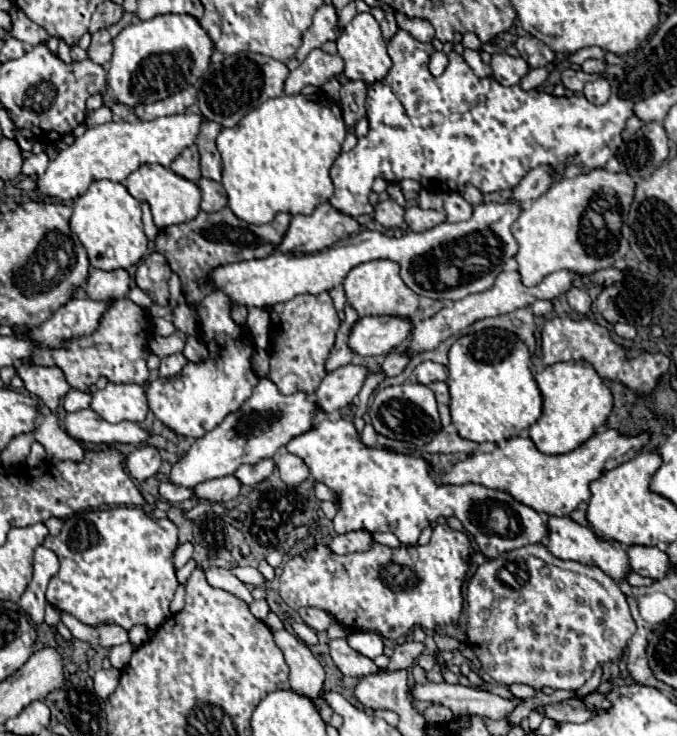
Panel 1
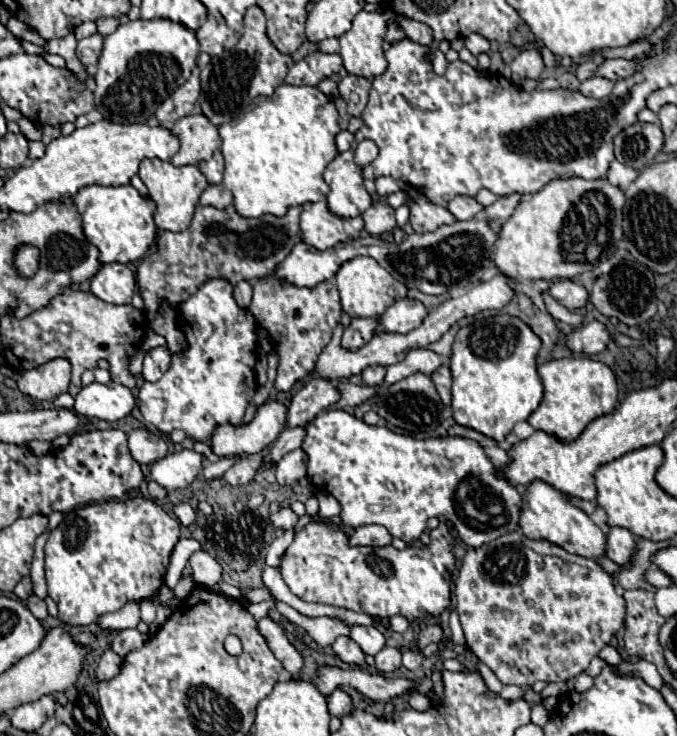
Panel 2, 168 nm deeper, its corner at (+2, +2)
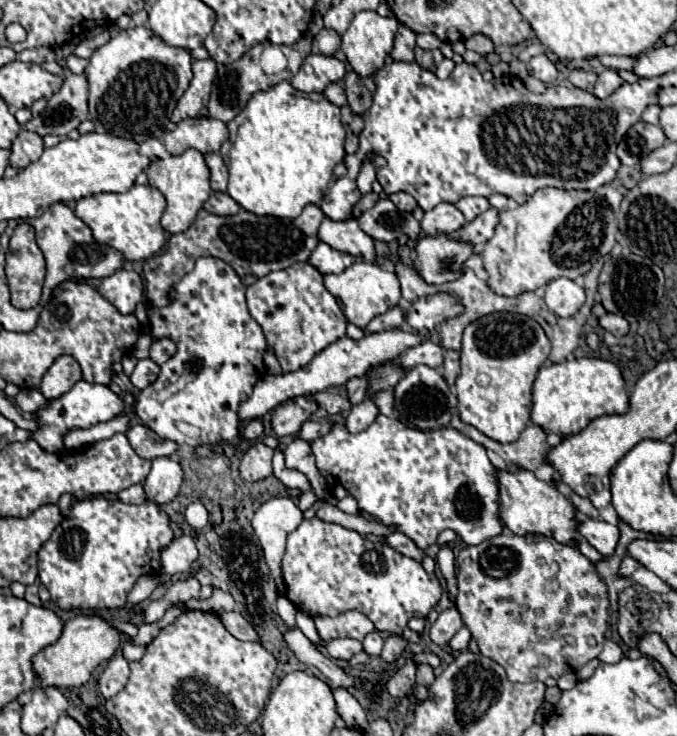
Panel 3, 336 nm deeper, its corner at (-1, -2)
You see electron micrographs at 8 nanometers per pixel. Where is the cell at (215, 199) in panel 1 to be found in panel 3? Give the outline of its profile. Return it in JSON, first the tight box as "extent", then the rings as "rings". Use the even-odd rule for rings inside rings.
{"extent":[205,192,241,216],"rings":[[[213,192],[205,202],[205,210],[217,216],[231,216],[237,214],[241,208],[239,204],[235,204],[235,200],[231,200],[231,196],[227,196],[227,192]]]}

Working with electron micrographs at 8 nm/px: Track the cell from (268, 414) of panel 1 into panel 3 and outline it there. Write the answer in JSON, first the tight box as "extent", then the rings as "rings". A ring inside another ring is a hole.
{"extent":[143,458,181,504],"rings":[[[155,458],[151,464],[151,470],[143,482],[147,500],[155,502],[155,504],[167,504],[171,502],[181,486],[181,466],[179,462],[171,460],[171,458]]]}

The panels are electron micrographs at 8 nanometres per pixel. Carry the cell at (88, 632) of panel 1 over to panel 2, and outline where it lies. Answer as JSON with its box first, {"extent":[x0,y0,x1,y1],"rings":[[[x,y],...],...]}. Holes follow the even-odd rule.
{"extent":[96,602,140,632],"rings":[[[128,602],[122,610],[104,614],[100,616],[100,620],[96,620],[100,632],[122,632],[128,628],[136,628],[138,622],[140,622],[140,608],[136,606],[136,602]]]}

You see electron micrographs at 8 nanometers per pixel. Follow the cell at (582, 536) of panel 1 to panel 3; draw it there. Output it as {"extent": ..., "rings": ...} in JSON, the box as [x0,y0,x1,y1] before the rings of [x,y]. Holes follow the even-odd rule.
{"extent":[495,470,577,544],"rings":[[[495,470],[499,476],[499,520],[503,526],[515,534],[543,534],[553,536],[557,542],[573,544],[577,542],[577,520],[573,504],[551,484],[539,480],[531,470]]]}

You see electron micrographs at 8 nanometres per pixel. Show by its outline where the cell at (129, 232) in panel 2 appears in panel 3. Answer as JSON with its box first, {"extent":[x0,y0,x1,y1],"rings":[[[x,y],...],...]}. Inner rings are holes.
{"extent":[75,184,165,262],"rings":[[[133,184],[123,194],[113,194],[113,192],[93,194],[93,196],[81,198],[75,206],[75,214],[85,224],[89,224],[89,228],[93,230],[95,240],[101,242],[101,244],[113,246],[129,262],[147,260],[163,248],[165,230],[159,224],[163,210],[165,210],[163,194],[157,188],[149,186],[149,184],[143,184],[143,186]]]}

